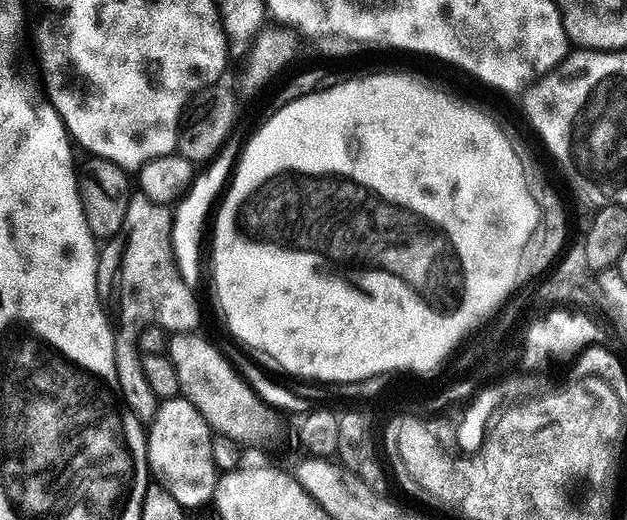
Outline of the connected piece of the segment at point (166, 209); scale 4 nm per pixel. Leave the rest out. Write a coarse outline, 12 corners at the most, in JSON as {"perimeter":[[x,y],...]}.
{"perimeter":[[130,195],[114,348],[146,326],[194,332],[170,206]]}

